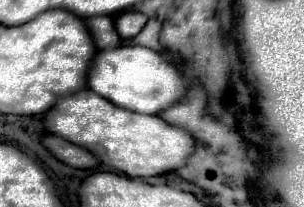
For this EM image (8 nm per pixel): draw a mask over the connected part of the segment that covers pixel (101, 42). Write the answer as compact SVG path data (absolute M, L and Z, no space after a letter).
M111 16L89 18L87 26L93 32L93 40L95 40L95 46L99 50L109 50L111 46L121 46L121 38L115 30L115 24L113 24Z

